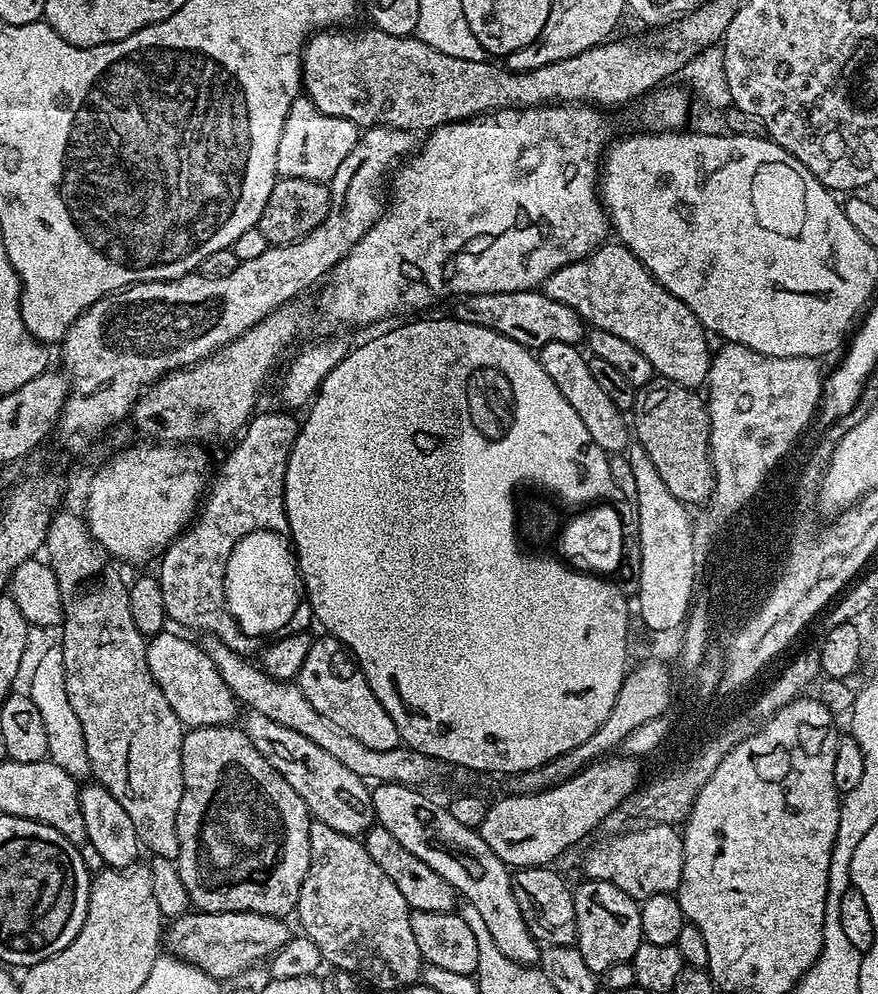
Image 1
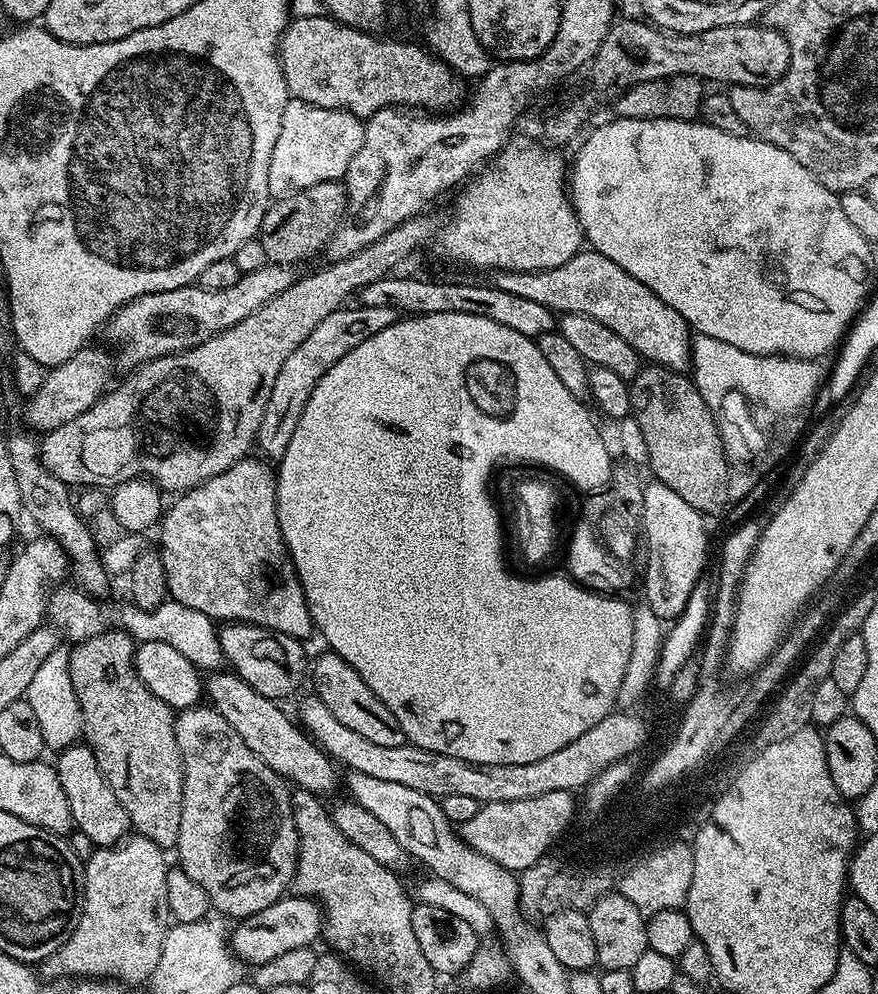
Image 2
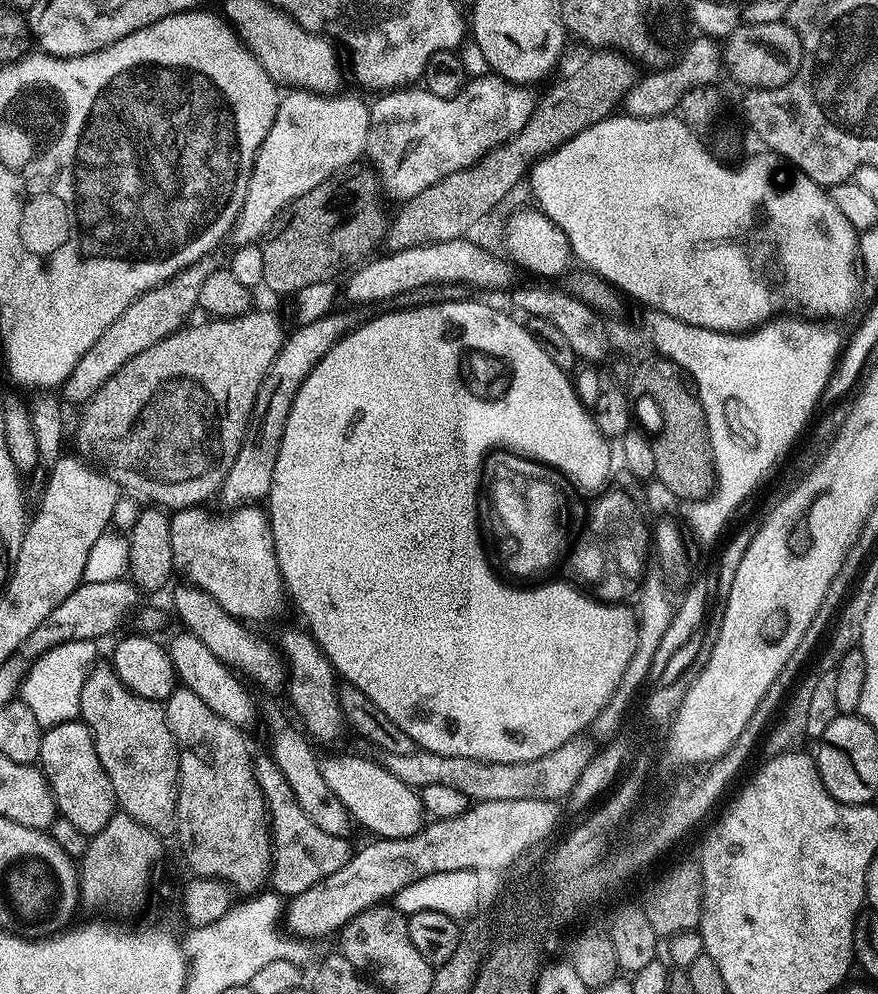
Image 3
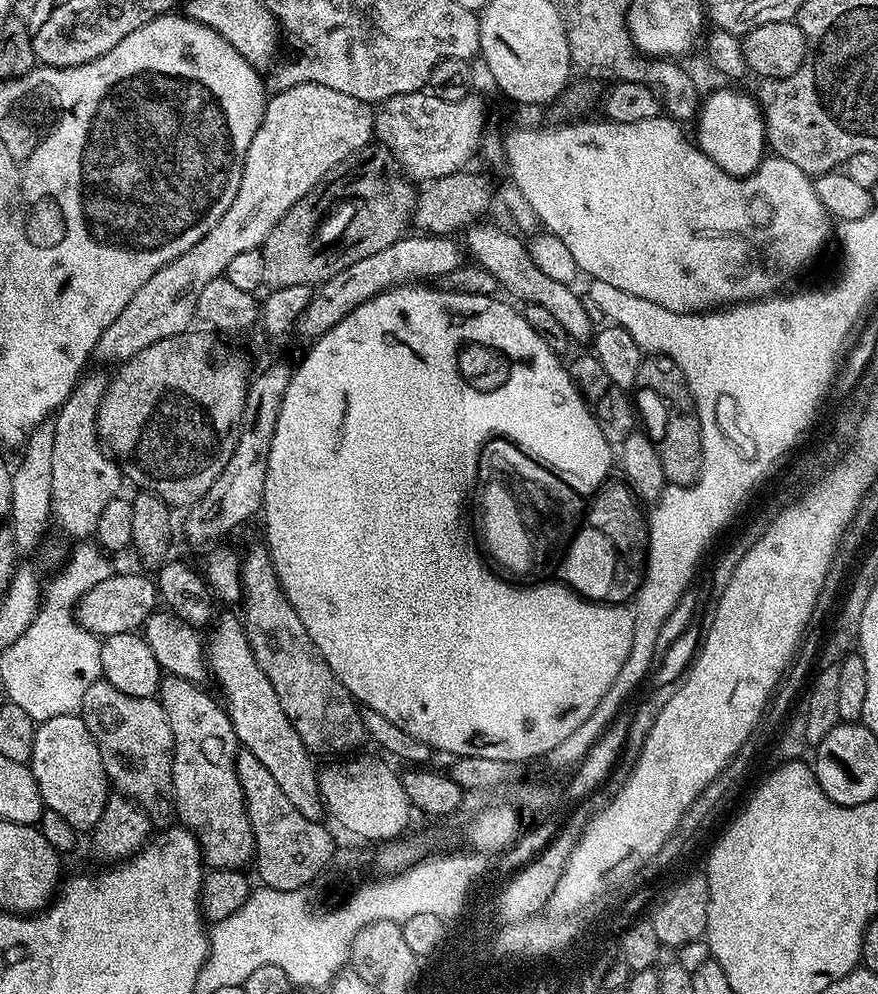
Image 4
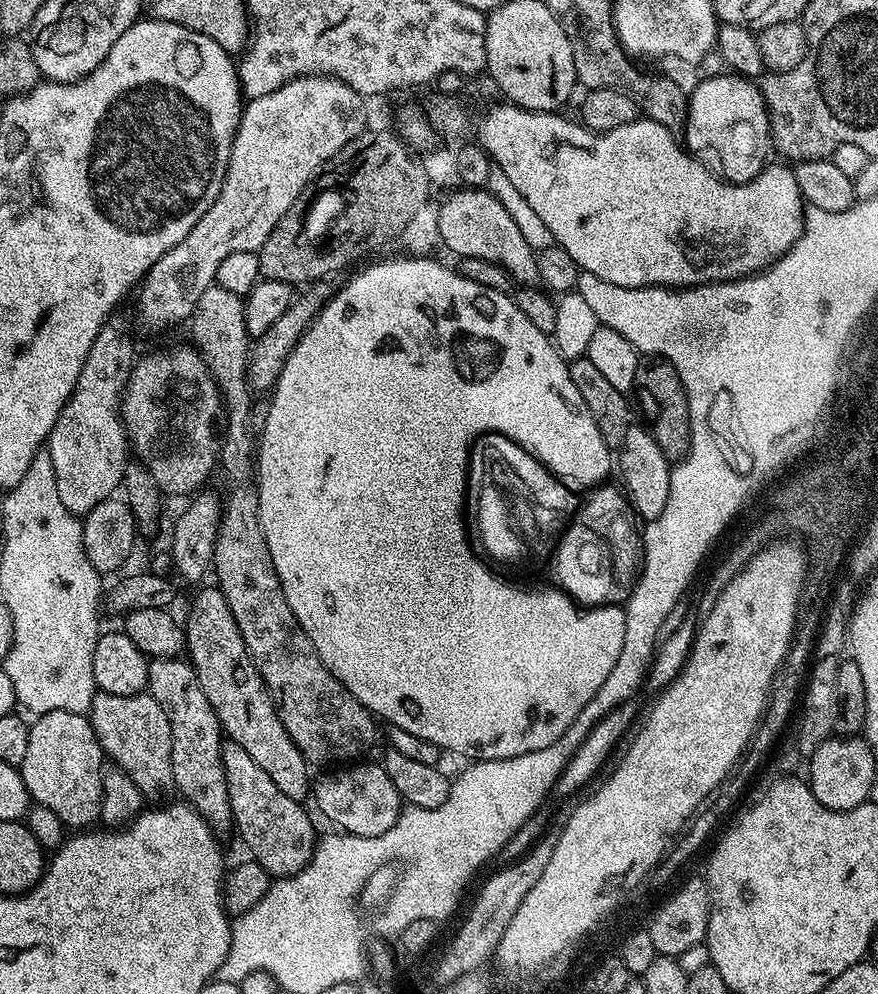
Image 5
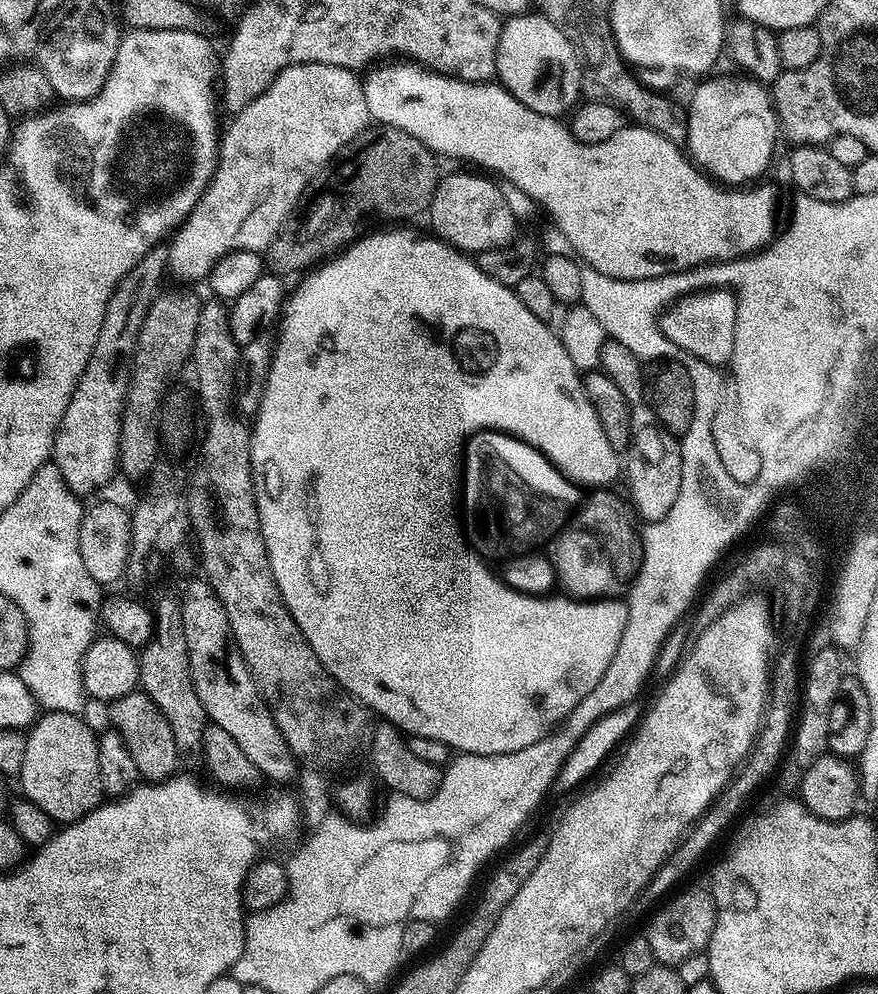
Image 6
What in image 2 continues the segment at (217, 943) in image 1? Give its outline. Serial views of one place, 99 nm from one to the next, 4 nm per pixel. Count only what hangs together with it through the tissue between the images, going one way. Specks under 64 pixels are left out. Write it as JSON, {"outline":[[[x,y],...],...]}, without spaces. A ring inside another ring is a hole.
{"outline":[[[295,894],[285,895],[278,903],[258,910],[258,914],[245,916],[237,928],[230,932],[230,947],[237,960],[248,966],[268,963],[288,950],[315,945],[322,936],[322,909],[315,900]]]}

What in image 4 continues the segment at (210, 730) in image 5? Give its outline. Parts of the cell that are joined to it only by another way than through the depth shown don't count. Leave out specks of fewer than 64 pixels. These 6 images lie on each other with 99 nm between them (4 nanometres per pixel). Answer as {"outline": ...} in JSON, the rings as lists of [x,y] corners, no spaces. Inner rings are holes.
{"outline":[[[168,674],[161,679],[160,691],[158,699],[160,705],[164,707],[166,718],[170,722],[170,734],[172,735],[172,794],[174,797],[174,812],[178,817],[179,823],[187,828],[189,832],[193,833],[197,844],[200,846],[200,854],[203,863],[209,869],[243,869],[243,864],[251,865],[254,860],[254,853],[256,851],[256,842],[254,834],[252,833],[251,820],[248,817],[248,806],[244,801],[244,790],[240,785],[240,778],[238,770],[236,769],[236,753],[238,751],[238,741],[236,739],[236,731],[232,725],[232,719],[229,718],[225,705],[219,699],[215,700],[208,692],[203,692],[200,689],[201,685],[194,680],[187,680],[186,678],[178,678],[177,676]]]}

